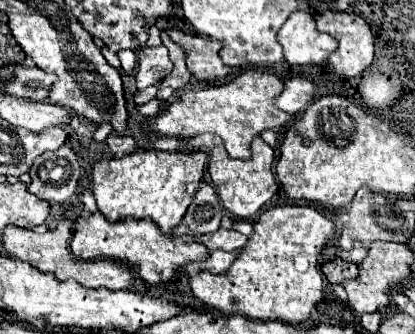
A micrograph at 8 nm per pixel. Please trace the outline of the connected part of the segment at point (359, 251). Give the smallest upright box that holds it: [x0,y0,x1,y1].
[340,243,366,263]

